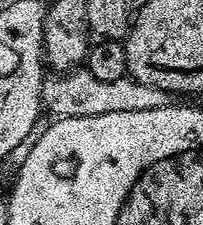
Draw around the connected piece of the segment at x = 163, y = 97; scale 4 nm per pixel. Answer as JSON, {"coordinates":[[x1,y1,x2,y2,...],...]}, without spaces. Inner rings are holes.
{"coordinates":[[81,67,66,73,49,72,42,83,40,99,45,110,53,114,53,118,61,117,93,117,94,115,110,115,110,111,154,111,158,107,170,104,170,94,165,89,150,87,150,83,135,81,131,75,122,79,103,80,90,75,87,67]]}

